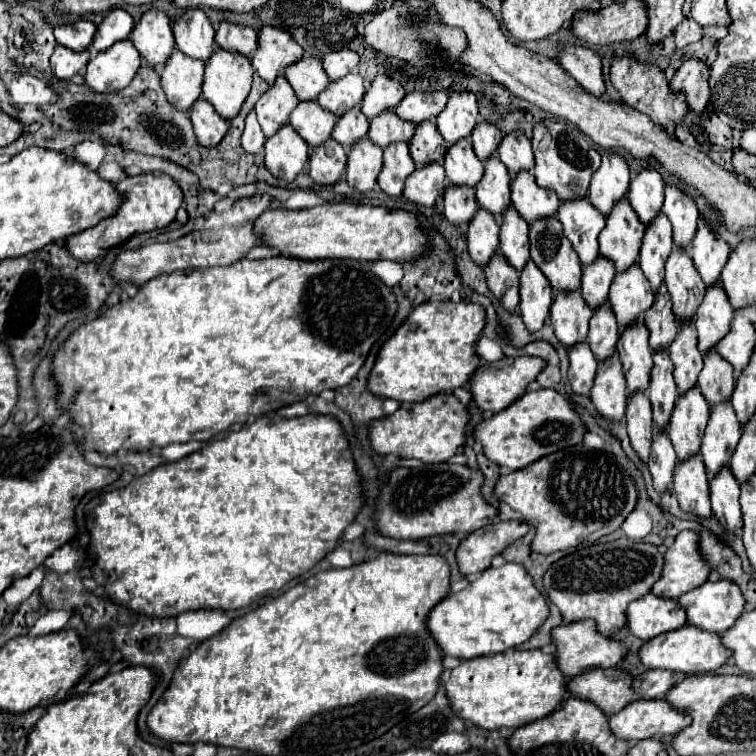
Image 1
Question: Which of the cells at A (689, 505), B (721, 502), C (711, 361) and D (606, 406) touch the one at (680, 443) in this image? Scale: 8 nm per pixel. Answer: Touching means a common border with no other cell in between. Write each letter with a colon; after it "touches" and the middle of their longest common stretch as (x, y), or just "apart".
A: touches (689, 458)
B: apart
C: touches (703, 396)
D: apart

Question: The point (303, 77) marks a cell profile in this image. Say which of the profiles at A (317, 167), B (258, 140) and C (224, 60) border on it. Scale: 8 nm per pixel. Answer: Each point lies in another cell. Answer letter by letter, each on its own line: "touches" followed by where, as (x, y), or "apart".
A: apart
B: apart
C: apart

